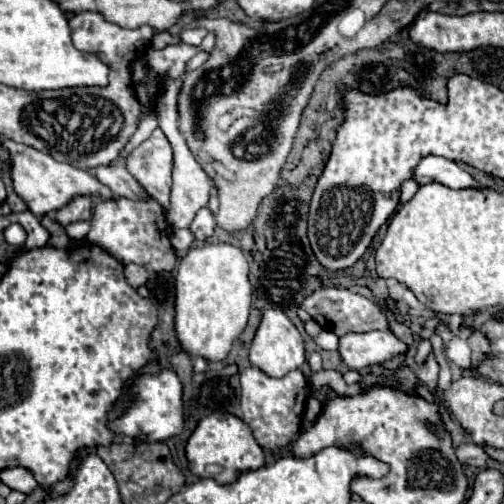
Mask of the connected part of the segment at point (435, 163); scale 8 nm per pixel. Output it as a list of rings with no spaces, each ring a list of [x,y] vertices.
[[[428,155],[424,157],[418,167],[414,169],[412,179],[418,185],[426,185],[426,183],[442,183],[450,189],[464,189],[464,187],[482,187],[470,173],[466,173],[464,169],[460,169],[454,161],[444,159],[444,157],[434,157]]]

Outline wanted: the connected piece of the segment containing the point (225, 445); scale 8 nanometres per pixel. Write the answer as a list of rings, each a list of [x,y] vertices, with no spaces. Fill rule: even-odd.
[[[212,413],[204,417],[186,443],[186,457],[188,457],[188,469],[196,477],[204,477],[204,479],[212,477],[218,483],[234,483],[234,479],[242,471],[254,471],[264,465],[264,451],[252,437],[250,427],[242,419],[230,413]],[[214,465],[220,465],[224,471],[212,473],[210,467]]]

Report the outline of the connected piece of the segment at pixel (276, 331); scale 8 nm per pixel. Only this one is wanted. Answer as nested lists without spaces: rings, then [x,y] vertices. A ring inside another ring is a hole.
[[[268,309],[262,315],[262,323],[254,335],[252,347],[250,347],[250,363],[264,371],[270,377],[284,377],[286,373],[300,369],[302,363],[306,361],[306,351],[304,351],[304,341],[298,329],[292,325],[292,321],[278,309]]]

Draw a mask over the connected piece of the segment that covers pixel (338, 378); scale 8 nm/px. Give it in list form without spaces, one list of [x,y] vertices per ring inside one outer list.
[[[322,369],[318,373],[312,373],[308,383],[312,383],[312,391],[328,385],[338,395],[358,395],[360,393],[360,385],[348,385],[344,381],[344,377],[338,371],[334,371],[334,369]]]

